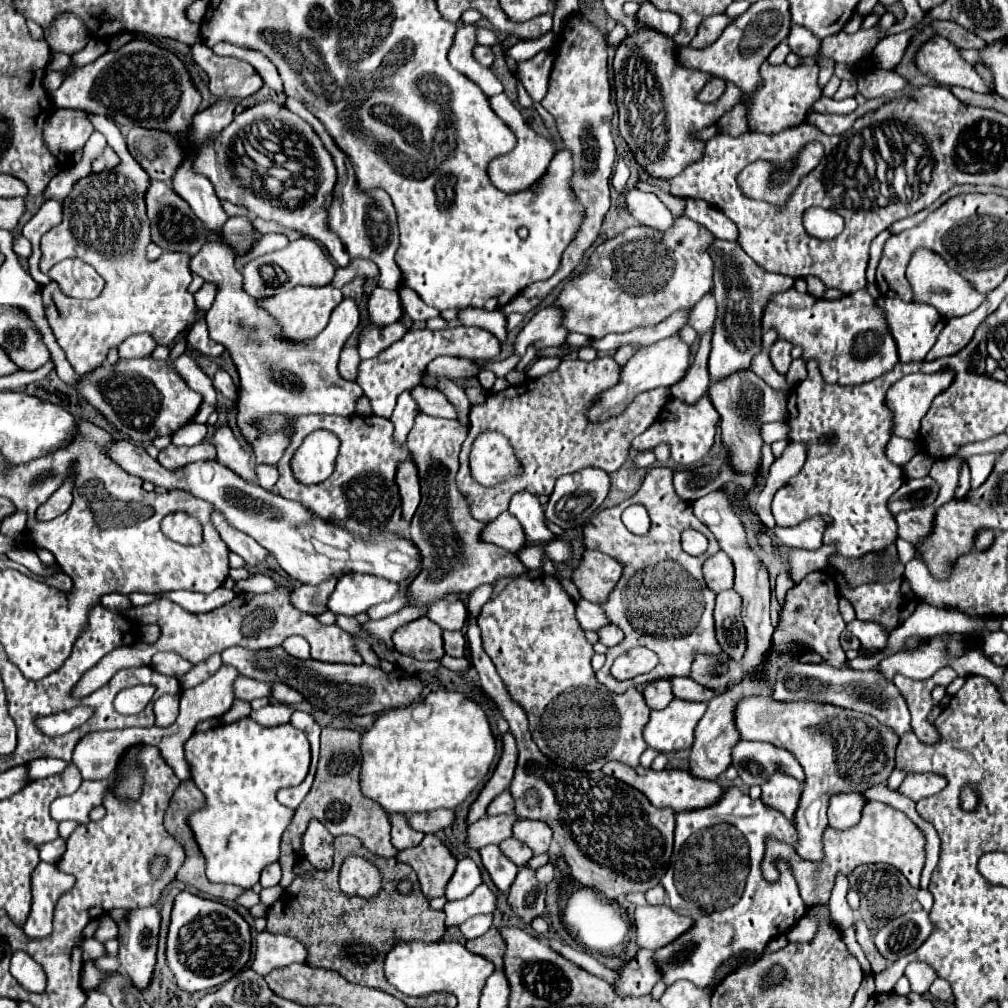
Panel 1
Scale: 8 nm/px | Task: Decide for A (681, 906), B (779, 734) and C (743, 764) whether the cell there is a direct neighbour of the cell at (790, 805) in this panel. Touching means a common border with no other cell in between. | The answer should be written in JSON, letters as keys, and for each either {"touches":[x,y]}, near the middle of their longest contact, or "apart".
{"A":{"touches":[775,810]},"B":{"touches":[798,802]},"C":{"touches":[785,773]}}

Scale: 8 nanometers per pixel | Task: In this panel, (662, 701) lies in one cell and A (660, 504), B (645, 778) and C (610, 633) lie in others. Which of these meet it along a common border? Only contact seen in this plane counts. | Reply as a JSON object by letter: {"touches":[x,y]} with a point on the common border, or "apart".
{"A":{"touches":[653,681]},"B":"apart","C":"apart"}

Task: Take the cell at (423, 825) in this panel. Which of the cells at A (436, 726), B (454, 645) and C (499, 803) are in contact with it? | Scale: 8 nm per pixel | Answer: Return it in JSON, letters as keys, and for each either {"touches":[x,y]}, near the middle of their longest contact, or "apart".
{"A":{"touches":[430,811]},"B":"apart","C":"apart"}

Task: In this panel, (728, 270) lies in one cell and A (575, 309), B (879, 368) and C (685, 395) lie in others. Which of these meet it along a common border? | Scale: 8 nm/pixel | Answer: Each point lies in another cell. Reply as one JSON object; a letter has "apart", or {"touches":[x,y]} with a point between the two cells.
{"A":{"touches":[712,263]},"B":{"touches":[766,305]},"C":{"touches":[708,370]}}

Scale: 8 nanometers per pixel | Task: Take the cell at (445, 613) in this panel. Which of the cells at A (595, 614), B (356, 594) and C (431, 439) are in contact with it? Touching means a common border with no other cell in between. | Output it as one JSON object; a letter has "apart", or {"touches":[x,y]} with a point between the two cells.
{"A":"apart","B":"apart","C":{"touches":[442,598]}}

